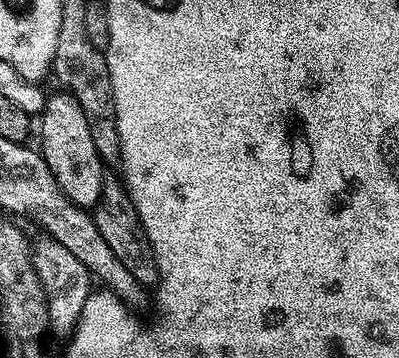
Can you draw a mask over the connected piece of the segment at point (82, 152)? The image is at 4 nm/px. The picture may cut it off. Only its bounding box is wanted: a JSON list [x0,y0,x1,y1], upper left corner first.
[39,93,107,209]

